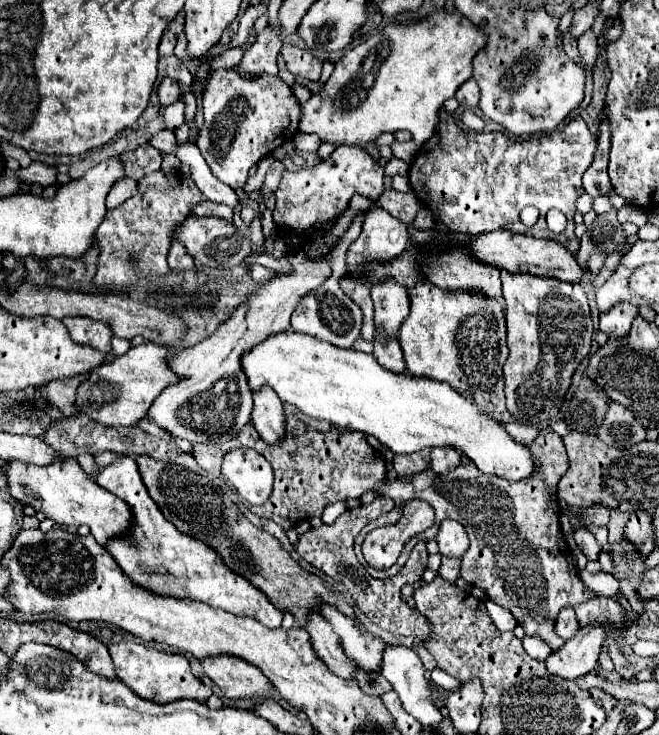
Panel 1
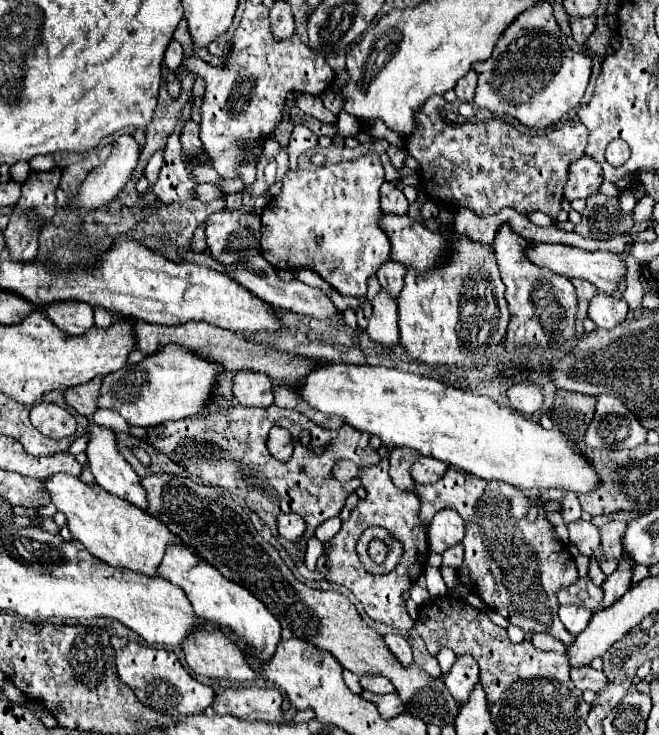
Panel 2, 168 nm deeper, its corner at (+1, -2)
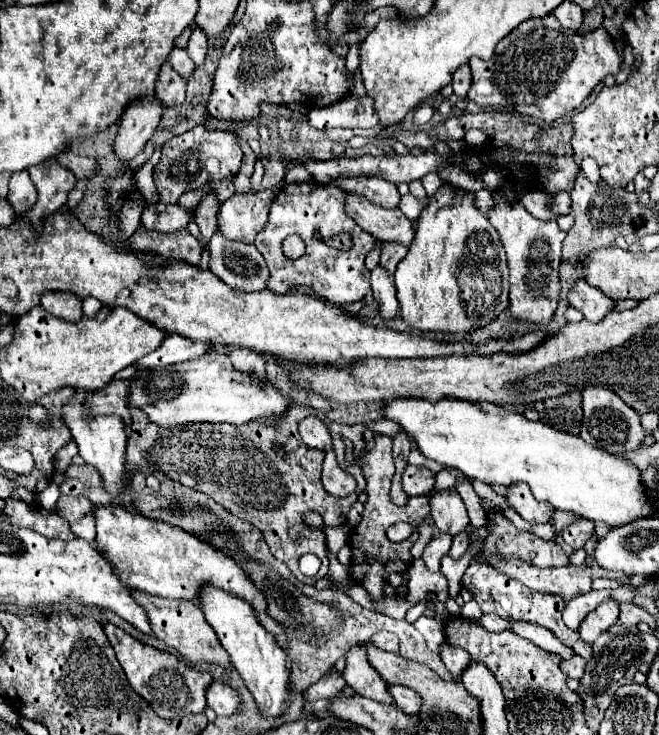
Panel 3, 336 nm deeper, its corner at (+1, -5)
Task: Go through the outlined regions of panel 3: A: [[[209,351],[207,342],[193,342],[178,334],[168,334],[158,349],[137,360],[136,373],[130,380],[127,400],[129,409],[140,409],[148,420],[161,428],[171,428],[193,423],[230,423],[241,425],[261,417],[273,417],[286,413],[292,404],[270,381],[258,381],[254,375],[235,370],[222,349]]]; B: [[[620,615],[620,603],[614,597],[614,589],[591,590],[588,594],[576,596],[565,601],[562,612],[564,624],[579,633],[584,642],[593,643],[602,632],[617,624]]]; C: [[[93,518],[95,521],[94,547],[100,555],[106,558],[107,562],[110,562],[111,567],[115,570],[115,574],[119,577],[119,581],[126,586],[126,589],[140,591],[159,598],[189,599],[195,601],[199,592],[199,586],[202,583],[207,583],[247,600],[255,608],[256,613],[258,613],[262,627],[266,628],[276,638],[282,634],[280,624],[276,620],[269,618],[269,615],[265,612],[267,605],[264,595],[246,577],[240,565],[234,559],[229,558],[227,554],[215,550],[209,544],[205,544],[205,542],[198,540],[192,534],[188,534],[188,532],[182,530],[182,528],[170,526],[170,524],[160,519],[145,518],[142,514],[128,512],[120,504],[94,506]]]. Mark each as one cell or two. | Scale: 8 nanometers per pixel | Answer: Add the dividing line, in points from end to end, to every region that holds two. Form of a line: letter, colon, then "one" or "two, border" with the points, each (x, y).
A: two, border (207, 353), (163, 367), (137, 369)
B: two, border (613, 597), (608, 596), (604, 598), (579, 623), (577, 630)
C: one

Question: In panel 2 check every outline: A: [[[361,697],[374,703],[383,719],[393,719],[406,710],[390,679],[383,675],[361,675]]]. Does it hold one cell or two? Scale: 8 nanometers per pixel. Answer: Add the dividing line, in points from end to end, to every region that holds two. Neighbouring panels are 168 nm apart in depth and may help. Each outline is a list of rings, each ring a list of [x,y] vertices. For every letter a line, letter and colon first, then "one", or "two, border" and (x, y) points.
A: two, border (362, 688), (377, 693), (395, 692)

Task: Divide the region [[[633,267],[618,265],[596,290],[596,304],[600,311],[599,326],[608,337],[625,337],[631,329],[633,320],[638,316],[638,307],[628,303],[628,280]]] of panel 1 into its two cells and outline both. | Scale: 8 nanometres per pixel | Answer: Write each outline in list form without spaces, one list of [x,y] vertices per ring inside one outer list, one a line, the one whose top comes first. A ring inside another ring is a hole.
[[[618,265],[611,277],[596,290],[596,304],[600,313],[608,313],[616,304],[627,302],[627,299],[631,297],[628,288],[631,271],[633,267]]]
[[[619,302],[608,313],[600,313],[598,328],[608,337],[625,337],[638,313],[633,303]]]

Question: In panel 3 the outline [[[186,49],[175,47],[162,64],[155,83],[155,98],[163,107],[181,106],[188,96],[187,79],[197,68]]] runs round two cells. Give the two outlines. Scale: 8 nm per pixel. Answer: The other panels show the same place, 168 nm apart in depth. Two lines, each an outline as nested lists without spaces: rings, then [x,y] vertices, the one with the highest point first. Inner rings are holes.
[[[175,47],[168,55],[167,61],[182,78],[189,79],[197,68],[186,49]]]
[[[168,61],[164,62],[155,83],[155,98],[160,100],[163,107],[177,107],[183,104],[187,96],[187,79],[175,72]]]

